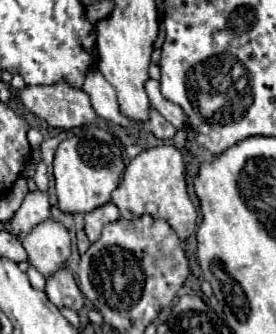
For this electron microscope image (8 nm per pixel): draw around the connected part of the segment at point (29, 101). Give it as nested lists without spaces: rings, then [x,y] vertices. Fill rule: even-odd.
[[[63,79],[55,85],[43,87],[25,85],[19,91],[19,101],[33,115],[45,119],[57,129],[75,129],[97,119],[89,95],[83,89],[71,87],[71,83],[63,83]]]

